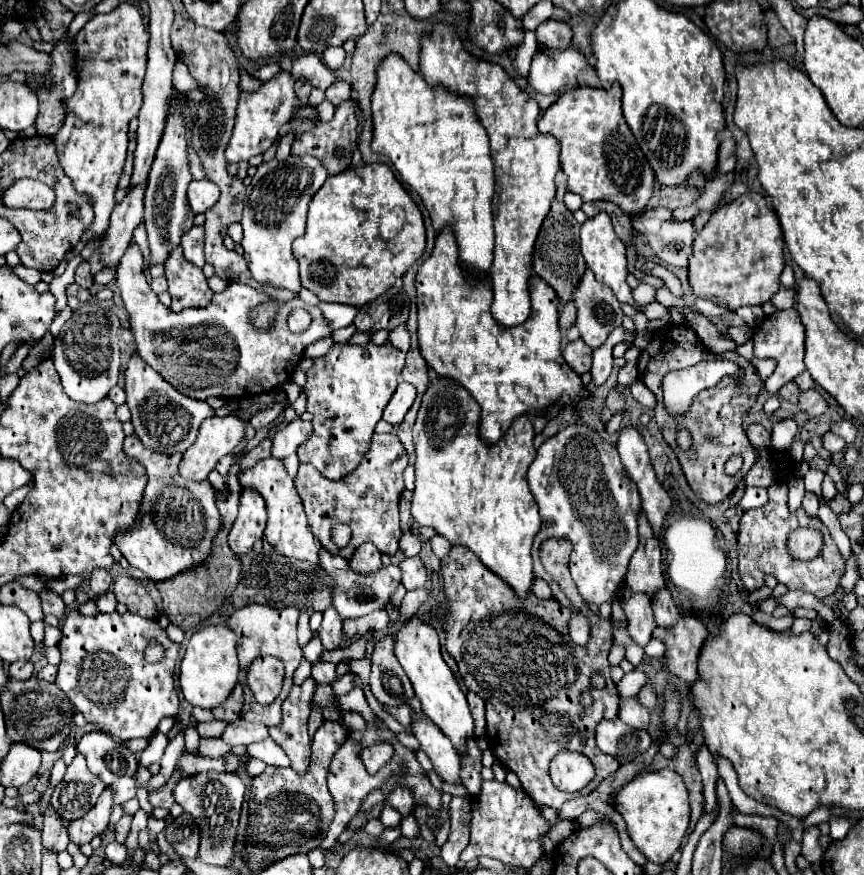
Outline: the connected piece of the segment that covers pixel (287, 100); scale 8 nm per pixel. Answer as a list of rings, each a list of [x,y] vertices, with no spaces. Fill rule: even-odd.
[[[282,70],[270,80],[262,82],[262,86],[254,92],[240,90],[238,108],[236,108],[236,126],[232,130],[232,138],[226,148],[228,162],[242,162],[242,160],[250,160],[256,154],[264,154],[278,138],[280,128],[286,122],[290,122],[300,108],[304,108],[304,104],[294,92],[294,82],[296,82],[294,74]]]

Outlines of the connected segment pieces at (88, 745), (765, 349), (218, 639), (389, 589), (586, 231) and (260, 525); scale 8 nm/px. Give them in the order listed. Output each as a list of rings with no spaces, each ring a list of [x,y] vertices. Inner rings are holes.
[[[104,732],[84,734],[76,748],[80,754],[84,754],[88,770],[100,776],[106,784],[112,784],[114,778],[120,776],[134,776],[138,768],[136,756],[124,744],[112,740]]]
[[[796,310],[776,312],[770,318],[766,318],[754,330],[754,356],[756,358],[774,358],[774,360],[778,360],[778,366],[776,366],[774,374],[766,382],[768,392],[776,394],[780,386],[784,386],[786,382],[792,382],[798,374],[802,374],[806,370],[806,366],[804,366],[804,352],[806,352],[804,344],[806,344],[806,328],[800,322],[800,316],[798,316]]]
[[[226,624],[206,626],[190,638],[180,664],[180,684],[184,698],[192,706],[212,710],[228,698],[238,680],[238,644],[240,642],[236,640],[236,632],[232,632],[232,628],[228,628]]]
[[[320,550],[320,564],[326,570],[328,576],[336,576],[332,586],[332,606],[340,614],[340,618],[360,618],[374,610],[386,608],[390,596],[400,586],[400,568],[398,566],[380,566],[380,572],[374,572],[372,576],[360,576],[358,572],[352,572],[348,560],[342,556],[334,556],[328,550]]]
[[[600,212],[600,214],[596,214],[594,218],[588,218],[582,224],[580,252],[582,252],[584,260],[586,260],[586,266],[594,272],[596,280],[600,280],[602,284],[608,284],[608,288],[612,288],[612,292],[618,298],[618,302],[630,302],[632,306],[636,306],[634,300],[632,300],[632,290],[626,284],[626,276],[628,276],[626,248],[624,248],[624,242],[616,236],[616,232],[612,228],[612,222],[610,222],[610,216],[606,212]]]
[[[242,488],[240,512],[228,534],[228,544],[234,554],[250,552],[252,544],[262,538],[266,526],[266,506],[254,488]]]

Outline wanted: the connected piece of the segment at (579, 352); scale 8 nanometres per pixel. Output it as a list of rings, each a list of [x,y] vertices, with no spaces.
[[[576,340],[576,342],[570,342],[564,352],[562,352],[566,364],[578,372],[578,374],[584,374],[590,370],[592,366],[592,348],[588,348],[588,344],[584,344],[584,340]]]

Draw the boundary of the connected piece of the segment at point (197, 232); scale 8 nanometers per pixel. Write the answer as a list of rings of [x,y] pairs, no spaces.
[[[192,226],[180,242],[180,246],[184,250],[184,258],[198,268],[204,266],[204,242],[202,240],[204,240],[204,228]]]

